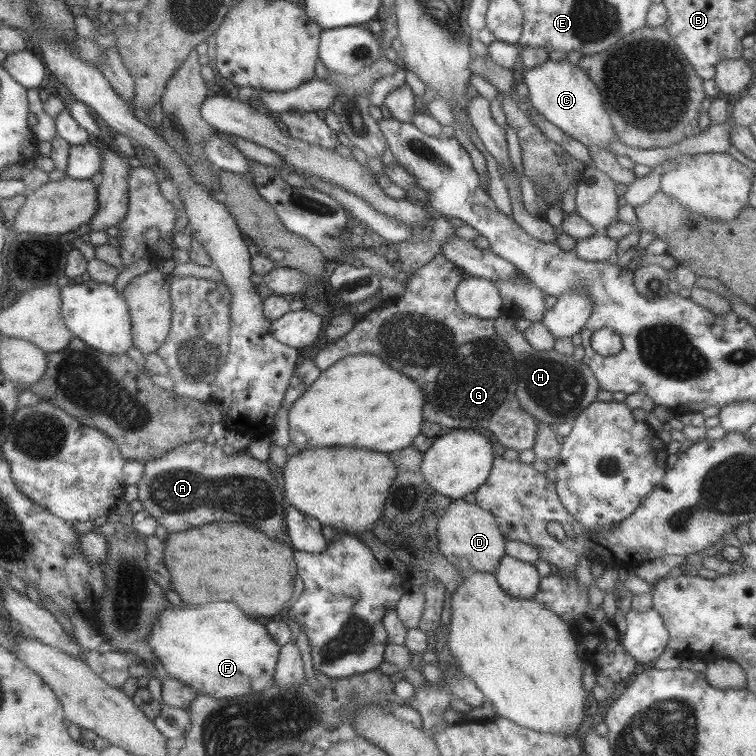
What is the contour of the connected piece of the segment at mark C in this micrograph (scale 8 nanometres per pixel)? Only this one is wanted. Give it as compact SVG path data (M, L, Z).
M548 60L540 66L525 69L519 80L528 86L532 106L548 122L552 122L572 139L586 145L592 151L607 148L616 140L612 119L606 112L601 92L580 66L575 66L568 60Z

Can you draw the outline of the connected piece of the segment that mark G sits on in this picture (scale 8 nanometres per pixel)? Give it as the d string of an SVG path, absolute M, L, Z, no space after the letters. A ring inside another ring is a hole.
M438 253L428 264L417 268L414 275L404 281L404 294L382 301L380 307L363 314L353 328L339 339L328 342L315 357L315 365L321 370L330 368L341 358L354 354L375 354L394 370L416 380L424 396L450 396L450 398L424 398L424 418L448 428L456 426L456 420L468 422L462 428L483 431L496 438L506 449L518 452L535 445L537 420L526 412L517 399L518 373L516 363L505 340L495 329L495 319L481 319L466 314L458 306L455 292L464 279L460 267Z

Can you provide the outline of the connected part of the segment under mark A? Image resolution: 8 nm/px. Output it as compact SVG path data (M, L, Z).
M195 440L181 444L162 456L149 460L145 466L144 477L138 482L138 501L143 505L143 510L148 516L156 519L169 533L182 532L188 528L214 523L216 520L224 522L240 522L248 524L256 530L262 530L268 538L280 540L282 520L289 503L284 504L285 493L278 488L276 478L270 470L266 460L254 458L245 450L234 451L228 455L222 449L205 440Z

